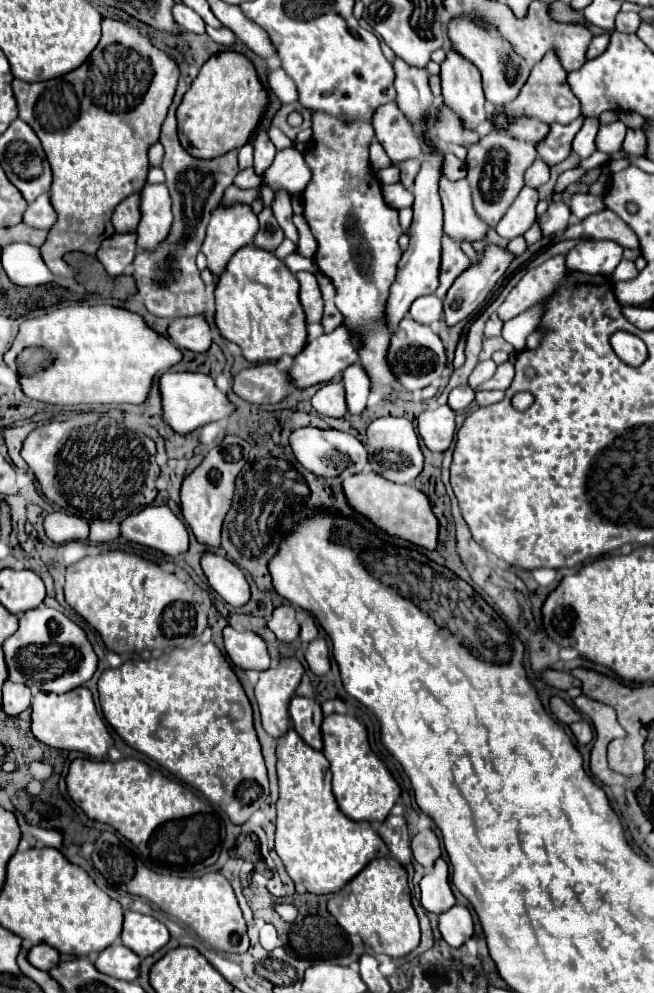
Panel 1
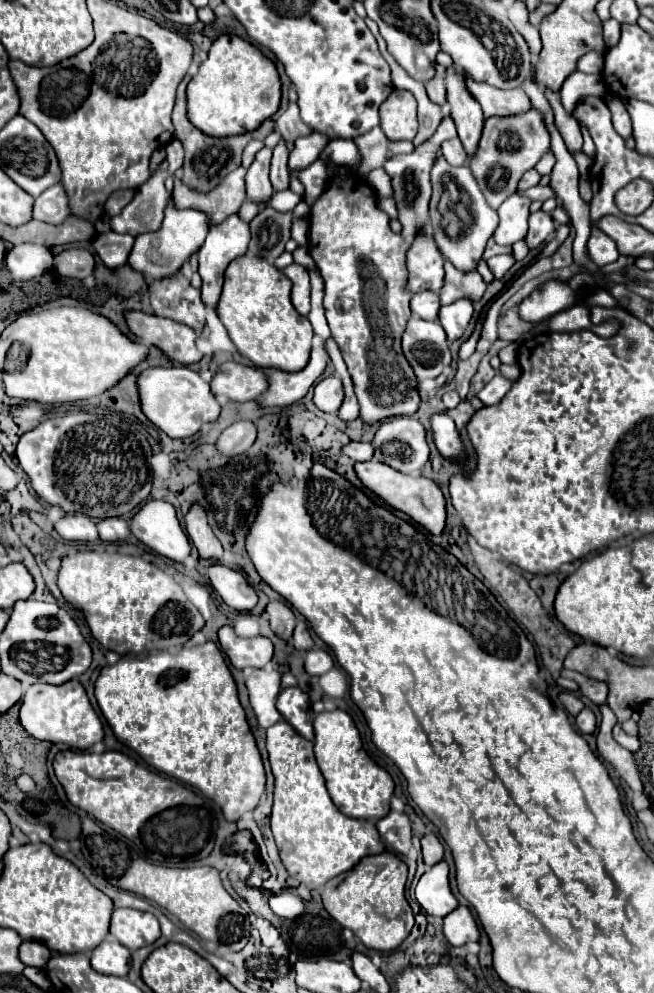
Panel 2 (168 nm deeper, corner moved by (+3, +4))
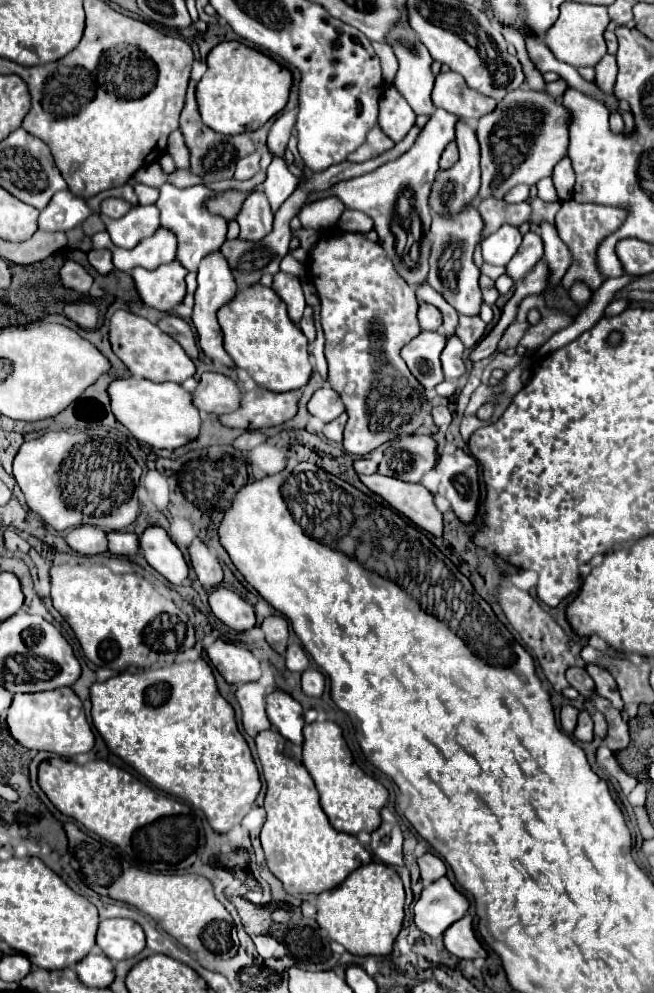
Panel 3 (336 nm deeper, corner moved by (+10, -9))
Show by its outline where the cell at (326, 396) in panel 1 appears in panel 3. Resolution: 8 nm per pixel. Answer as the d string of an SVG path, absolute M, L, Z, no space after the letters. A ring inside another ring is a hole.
M323 386L321 390L317 390L307 406L309 406L309 412L323 422L331 422L345 412L345 406L343 406L339 394L335 390L331 390L329 386Z

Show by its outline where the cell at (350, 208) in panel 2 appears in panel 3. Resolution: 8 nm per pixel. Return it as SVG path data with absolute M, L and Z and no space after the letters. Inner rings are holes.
M325 234L309 252L309 280L321 298L321 324L325 332L325 358L329 364L327 382L341 394L347 408L347 426L343 448L349 454L365 456L387 442L397 442L417 432L427 416L425 388L411 376L407 364L399 356L401 348L421 334L417 322L415 290L395 274L391 260L383 258L383 248L369 242L363 234Z

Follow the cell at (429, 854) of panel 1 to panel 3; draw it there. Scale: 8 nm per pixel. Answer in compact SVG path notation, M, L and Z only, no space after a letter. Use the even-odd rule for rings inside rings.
M427 852L427 854L423 854L419 858L419 868L421 868L421 878L423 878L425 886L433 884L435 880L439 880L439 878L443 878L447 874L445 862L433 852Z

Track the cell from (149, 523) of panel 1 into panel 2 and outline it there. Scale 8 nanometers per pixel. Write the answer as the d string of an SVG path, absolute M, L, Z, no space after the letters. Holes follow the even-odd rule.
M148 501L132 517L130 533L152 551L172 561L184 561L192 549L174 507L166 501Z

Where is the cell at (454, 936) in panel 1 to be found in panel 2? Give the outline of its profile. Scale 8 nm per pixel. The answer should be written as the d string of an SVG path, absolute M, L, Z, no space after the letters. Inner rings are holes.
M458 905L444 917L444 937L456 947L466 945L468 941L478 941L478 927L468 907Z

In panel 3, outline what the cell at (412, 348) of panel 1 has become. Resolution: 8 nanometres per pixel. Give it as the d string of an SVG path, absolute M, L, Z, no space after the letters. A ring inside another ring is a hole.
M421 332L401 350L401 358L409 366L411 374L425 386L435 388L443 382L443 370L439 356L447 344L447 338L439 332Z

